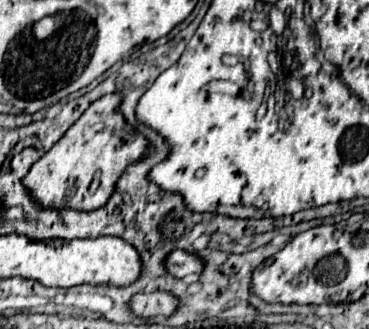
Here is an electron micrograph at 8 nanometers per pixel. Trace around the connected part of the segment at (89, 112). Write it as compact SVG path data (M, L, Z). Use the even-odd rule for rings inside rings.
M106 94L92 102L68 132L32 164L30 172L22 178L22 184L34 202L44 208L74 208L82 212L92 212L108 202L120 174L126 166L140 160L148 146L148 140L142 134L136 134L122 114L116 112L118 104L118 94Z

